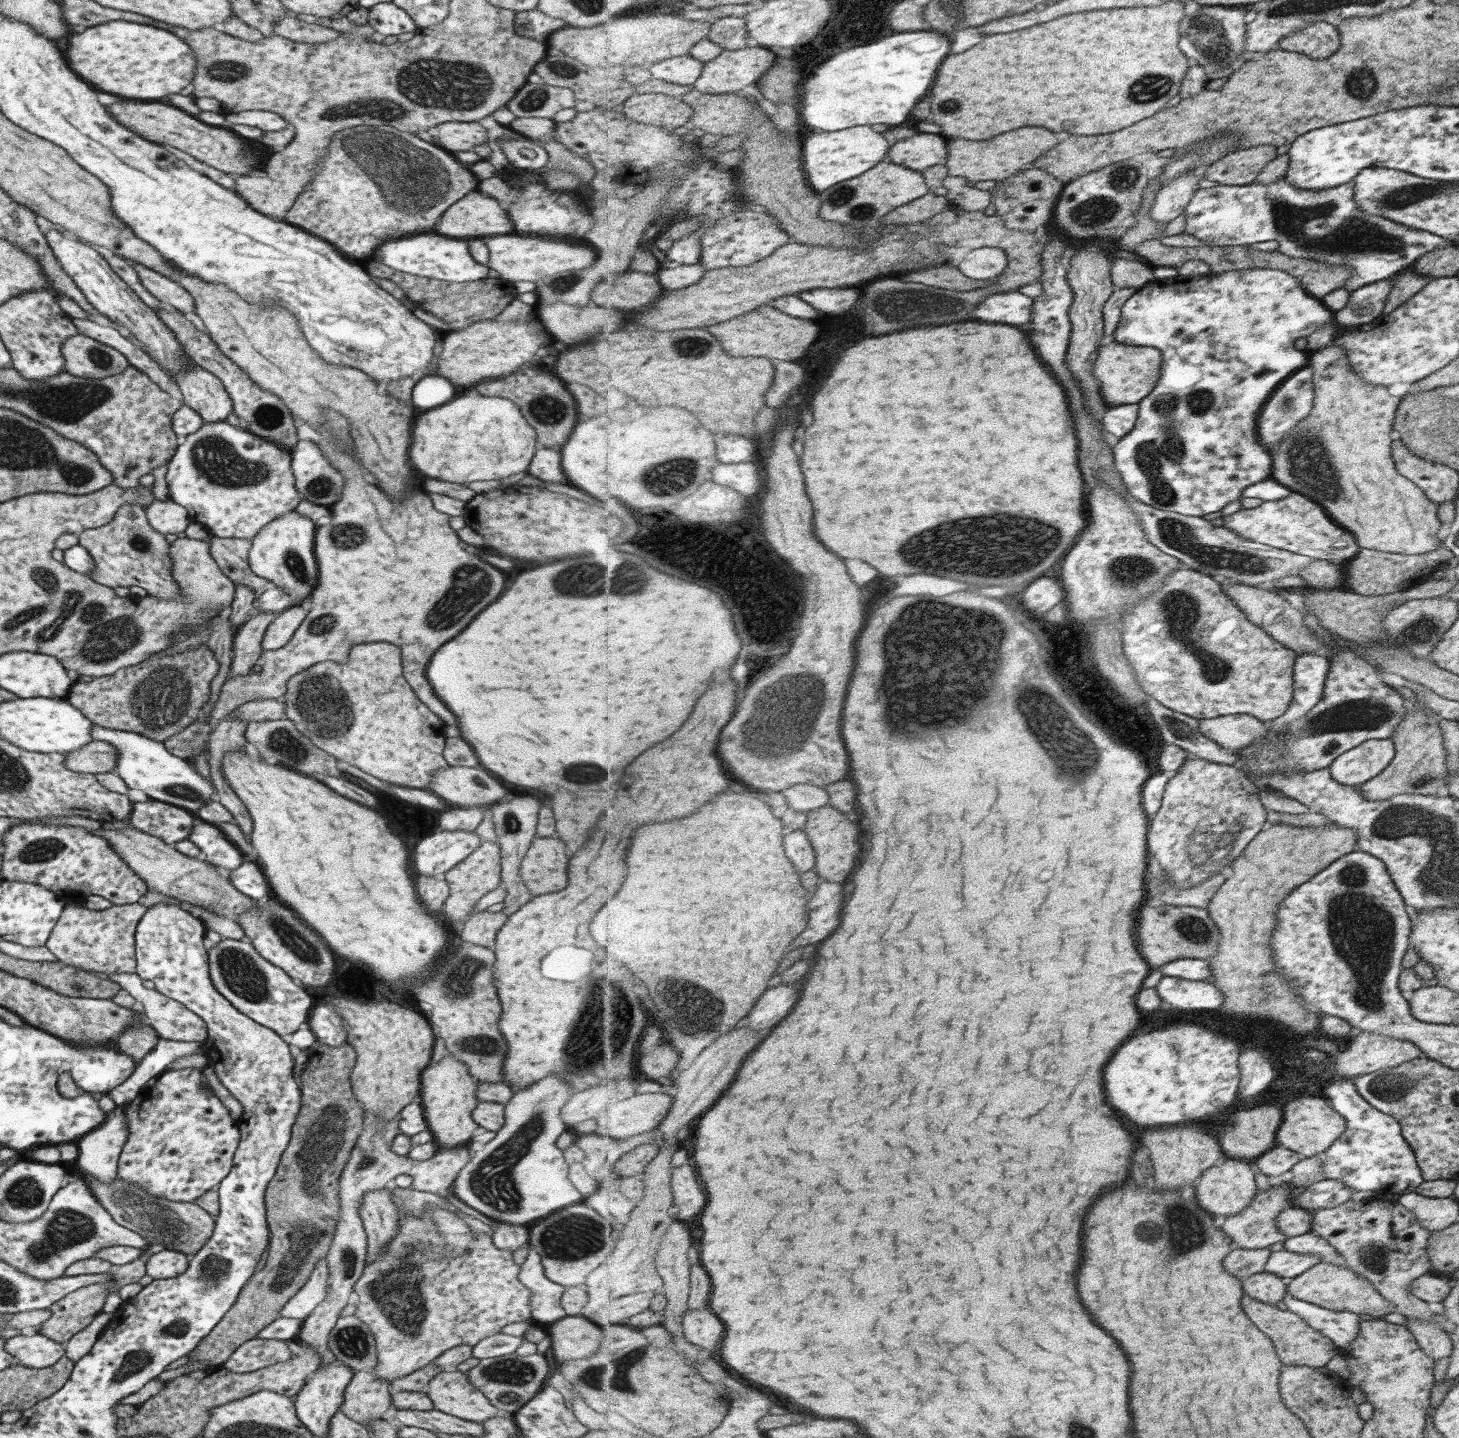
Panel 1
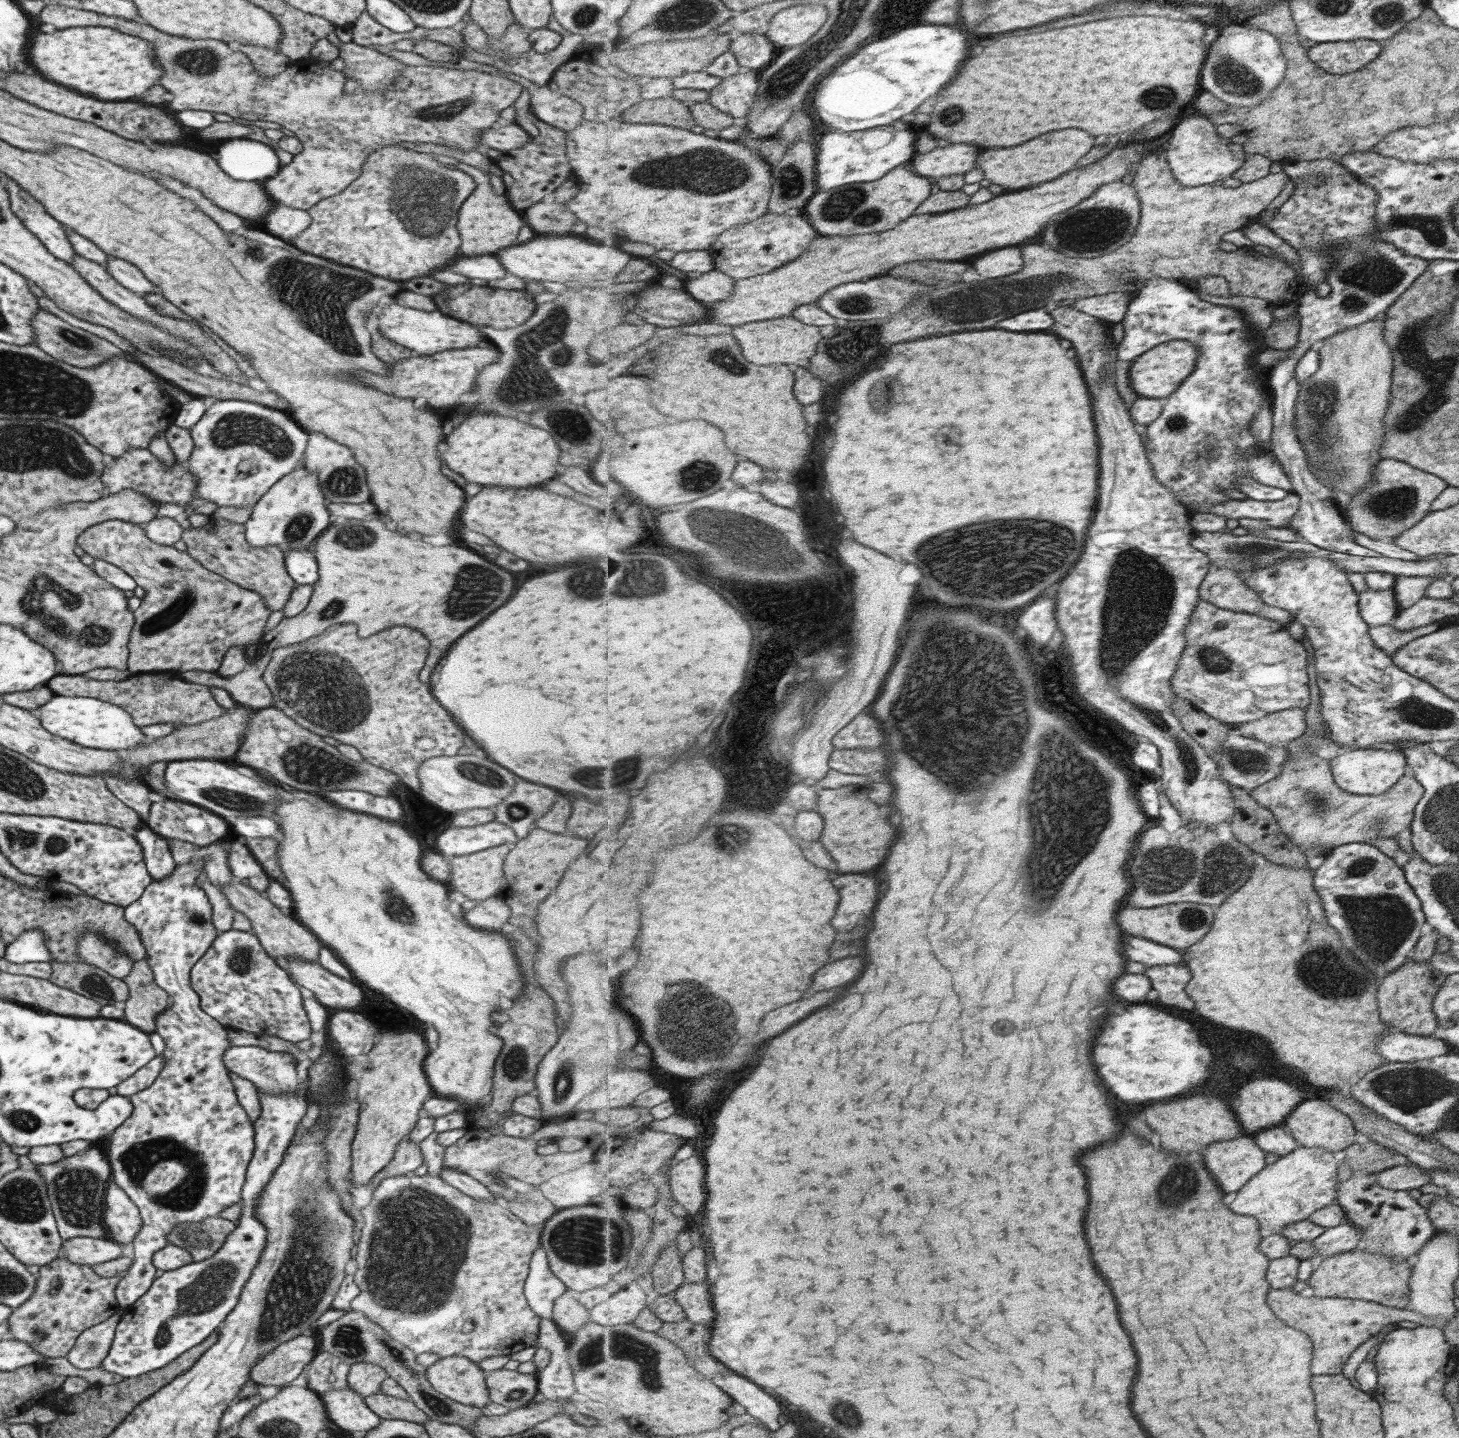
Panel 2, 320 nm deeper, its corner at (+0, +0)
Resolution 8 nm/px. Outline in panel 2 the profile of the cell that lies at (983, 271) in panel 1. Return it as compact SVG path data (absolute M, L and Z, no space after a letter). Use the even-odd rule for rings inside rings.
M1020 246L991 251L975 262L981 279L1003 278L1023 271L1025 260Z

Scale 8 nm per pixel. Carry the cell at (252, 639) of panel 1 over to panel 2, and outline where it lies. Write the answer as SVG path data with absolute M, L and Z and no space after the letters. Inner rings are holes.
M211 519L202 527L181 531L185 552L203 568L226 578L240 587L256 592L271 610L281 610L294 587L294 580L284 567L284 554L275 545L251 546L244 537L244 525L225 519Z

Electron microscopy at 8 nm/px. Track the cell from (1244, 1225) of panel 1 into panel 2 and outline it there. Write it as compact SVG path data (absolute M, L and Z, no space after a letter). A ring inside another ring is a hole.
M1297 1146L1255 1175L1235 1194L1231 1208L1235 1208L1237 1214L1256 1216L1261 1228L1279 1234L1287 1224L1307 1220L1321 1208L1335 1204L1338 1192L1335 1174L1339 1162L1332 1152L1323 1147Z

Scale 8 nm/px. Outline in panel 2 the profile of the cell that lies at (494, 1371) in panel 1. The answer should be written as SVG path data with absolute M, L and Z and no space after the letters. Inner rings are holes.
M495 1369L485 1373L484 1383L491 1402L506 1409L524 1407L536 1393L536 1377L516 1370Z

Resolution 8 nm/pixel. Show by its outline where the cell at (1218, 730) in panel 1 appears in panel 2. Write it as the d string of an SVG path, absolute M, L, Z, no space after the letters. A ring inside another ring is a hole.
M1288 708L1267 716L1234 726L1234 732L1243 737L1265 742L1279 748L1300 736L1306 729L1305 708Z

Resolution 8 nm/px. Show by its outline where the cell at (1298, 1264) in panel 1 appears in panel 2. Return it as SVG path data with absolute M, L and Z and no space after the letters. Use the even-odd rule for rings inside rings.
M1346 1222L1325 1229L1317 1238L1310 1241L1311 1247L1314 1248L1314 1255L1309 1257L1309 1260L1317 1263L1327 1256L1335 1256L1334 1254L1355 1249L1360 1238L1362 1238L1360 1231Z

